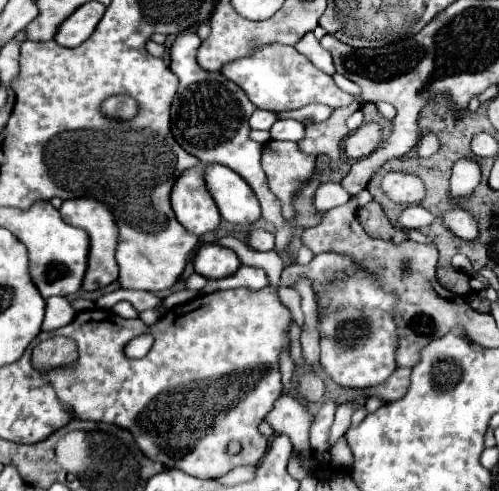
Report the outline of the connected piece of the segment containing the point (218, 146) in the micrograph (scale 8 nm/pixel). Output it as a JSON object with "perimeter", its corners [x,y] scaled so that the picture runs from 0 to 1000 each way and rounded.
{"perimeter":[[[365,63],[345,96],[341,96],[341,141],[357,153],[361,177],[353,185],[349,210],[345,210],[345,271],[357,291],[393,316],[409,336],[417,332],[441,332],[473,348],[513,393],[525,438],[537,454],[553,462],[553,515],[565,523],[569,540],[585,540],[593,523],[581,515],[581,491],[585,491],[585,454],[565,442],[565,418],[557,401],[541,389],[529,344],[525,344],[525,303],[517,291],[497,283],[501,255],[497,242],[513,226],[513,218],[493,202],[489,185],[457,165],[445,149],[421,149],[397,136],[393,128],[393,104],[401,96],[401,75],[389,63]]]}

